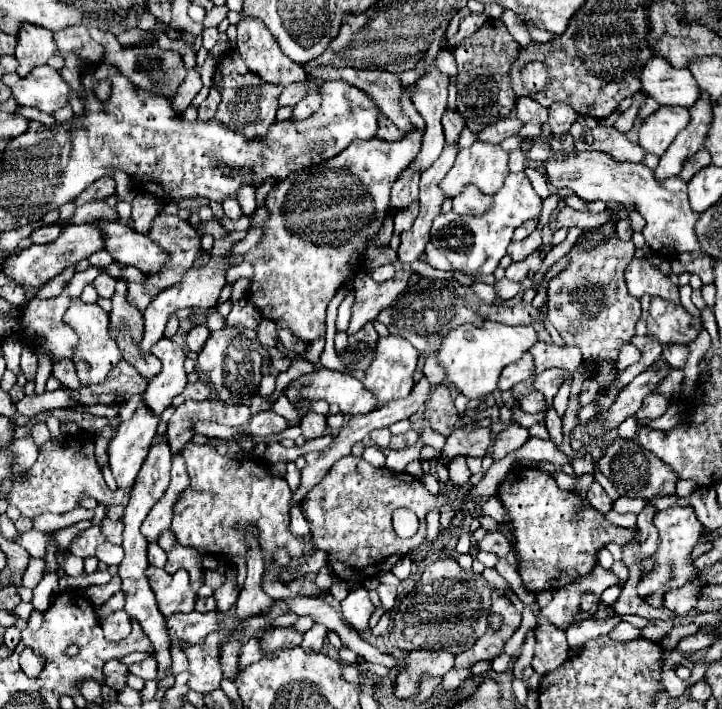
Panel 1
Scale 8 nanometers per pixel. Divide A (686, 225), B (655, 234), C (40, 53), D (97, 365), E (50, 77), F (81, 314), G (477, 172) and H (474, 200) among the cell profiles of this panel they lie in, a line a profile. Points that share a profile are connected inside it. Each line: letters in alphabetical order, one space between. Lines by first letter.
A B
C
D F
E
G
H

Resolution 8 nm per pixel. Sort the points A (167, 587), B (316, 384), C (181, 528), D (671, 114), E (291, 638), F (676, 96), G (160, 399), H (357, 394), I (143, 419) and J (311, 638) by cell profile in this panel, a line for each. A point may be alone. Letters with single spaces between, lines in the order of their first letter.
A
B H
C
D
E
F
G
I
J

